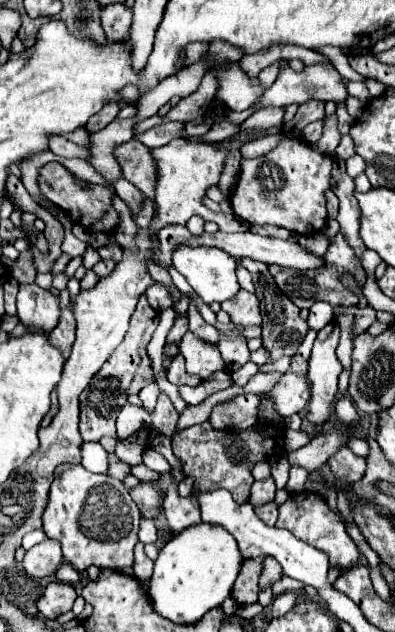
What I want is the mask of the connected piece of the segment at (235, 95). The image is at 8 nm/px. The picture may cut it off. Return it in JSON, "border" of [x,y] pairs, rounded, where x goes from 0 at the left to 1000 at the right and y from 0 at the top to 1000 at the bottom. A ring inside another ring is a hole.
{"border":[[[582,101],[577,111],[552,117],[557,139],[547,146],[547,161],[592,177],[613,177],[633,171],[668,146],[653,123],[623,120],[603,101]]]}

